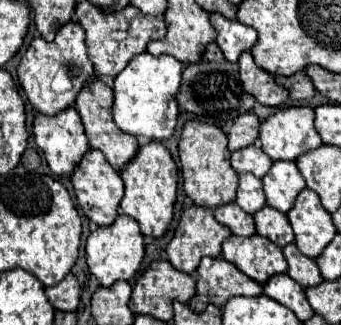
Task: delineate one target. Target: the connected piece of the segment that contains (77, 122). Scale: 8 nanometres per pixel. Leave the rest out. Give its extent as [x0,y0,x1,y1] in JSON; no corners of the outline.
[33,107,89,175]

